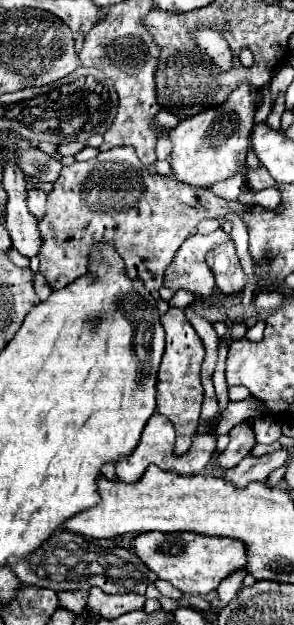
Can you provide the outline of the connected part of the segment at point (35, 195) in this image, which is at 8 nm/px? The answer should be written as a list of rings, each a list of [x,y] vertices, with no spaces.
[[[38,188],[28,190],[28,210],[36,218],[44,216],[44,212],[46,212],[46,194],[42,190],[38,190]]]

